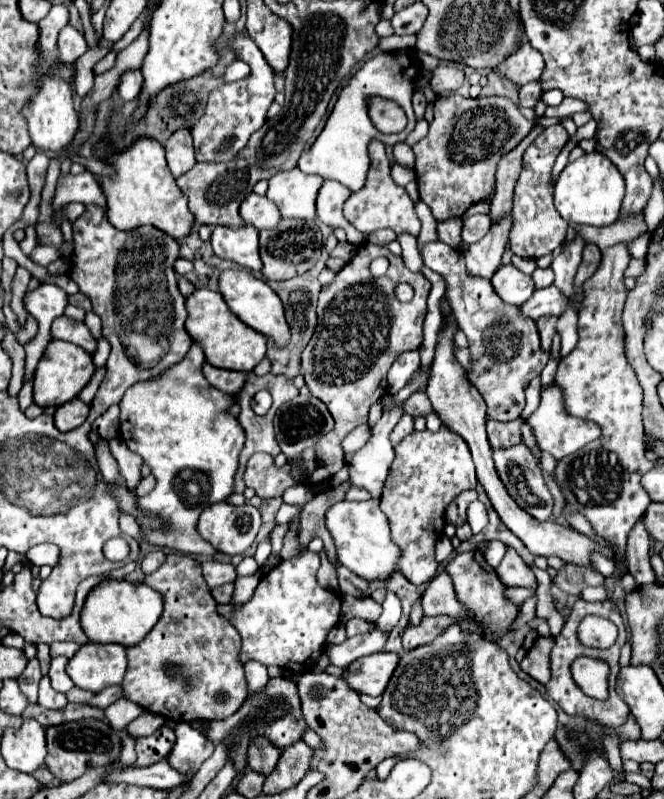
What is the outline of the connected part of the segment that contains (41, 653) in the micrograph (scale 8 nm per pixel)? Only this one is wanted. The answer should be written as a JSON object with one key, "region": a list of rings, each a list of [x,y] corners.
{"region":[[[37,645],[37,659],[41,663],[43,675],[47,675],[49,673],[49,661],[51,661],[51,657],[49,657],[49,645]]]}

